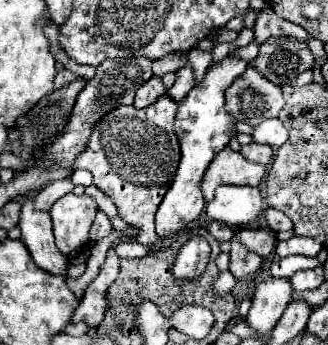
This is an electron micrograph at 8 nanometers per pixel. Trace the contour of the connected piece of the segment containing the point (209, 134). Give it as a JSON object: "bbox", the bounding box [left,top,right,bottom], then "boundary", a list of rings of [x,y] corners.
{"bbox":[155,52,249,238],"boundary":[[[229,52],[221,62],[209,66],[203,80],[197,86],[193,86],[179,104],[175,118],[175,132],[181,144],[181,162],[155,216],[157,234],[161,238],[173,236],[189,222],[193,222],[203,210],[203,194],[201,194],[203,176],[215,154],[223,150],[233,136],[233,116],[225,110],[225,90],[231,86],[231,82],[237,76],[245,72],[247,64],[249,64],[247,60],[235,56],[235,52]]]}

